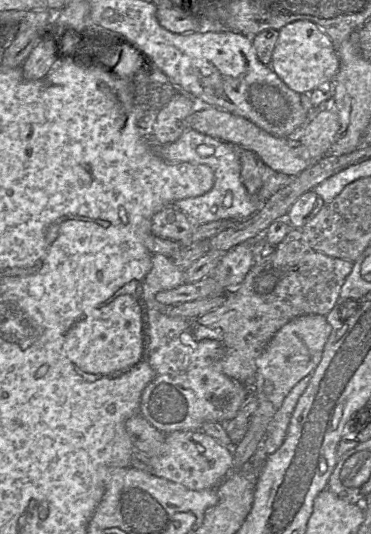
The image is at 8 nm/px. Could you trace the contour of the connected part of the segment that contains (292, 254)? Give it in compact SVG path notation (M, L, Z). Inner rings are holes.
M291 228L275 247L275 253L264 263L253 264L244 280L234 289L228 290L226 301L212 312L193 318L192 332L197 340L220 341L225 349L221 360L222 372L241 383L252 385L257 365L256 359L273 335L290 320L307 314L326 316L334 307L341 287L353 268L353 262L327 256L317 252L304 239L301 229Z

